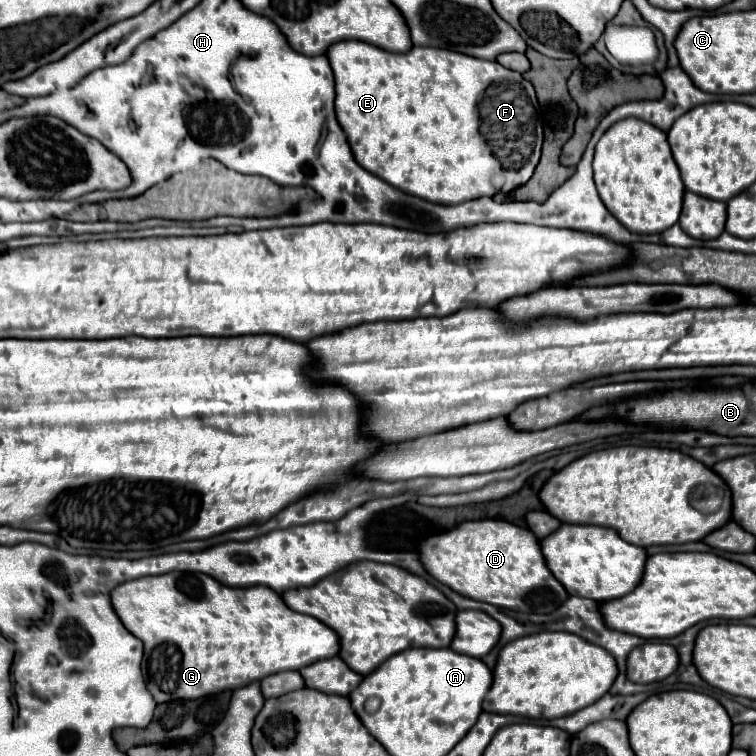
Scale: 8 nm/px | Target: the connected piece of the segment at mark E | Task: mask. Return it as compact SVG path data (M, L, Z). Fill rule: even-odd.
M362 40L336 42L328 48L326 56L336 78L336 116L348 136L354 158L362 168L382 178L384 182L428 202L460 204L482 196L494 196L496 192L508 194L532 178L536 164L526 164L518 172L502 168L500 160L494 158L490 146L480 134L480 114L478 114L478 102L482 100L484 90L492 82L502 80L522 82L524 88L528 88L530 102L538 108L534 86L528 80L524 80L522 74L504 68L496 60L490 62L482 58L472 58L452 50L414 46L404 54L394 54L378 46L370 46L368 42ZM496 174L504 178L500 190L492 186L492 178Z

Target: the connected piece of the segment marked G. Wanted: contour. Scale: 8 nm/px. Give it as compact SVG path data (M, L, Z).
M168 572L168 574L160 574L160 576L144 576L144 578L136 578L130 582L124 582L120 586L116 586L112 590L112 606L118 614L118 618L122 620L122 624L144 642L144 660L142 660L142 672L146 676L146 684L148 690L152 692L152 696L156 698L156 702L168 702L168 700L194 700L194 698L202 698L202 696L212 696L224 690L236 690L242 688L250 682L262 680L270 674L282 672L282 670L302 670L304 666L310 666L318 660L324 658L332 658L338 654L338 636L332 628L326 628L326 624L320 624L320 620L314 620L312 616L306 614L298 614L294 610L290 610L286 606L286 602L282 600L282 596L270 588L264 586L252 586L252 588L230 588L220 584L218 580L206 576L206 574L188 574L188 572Z

